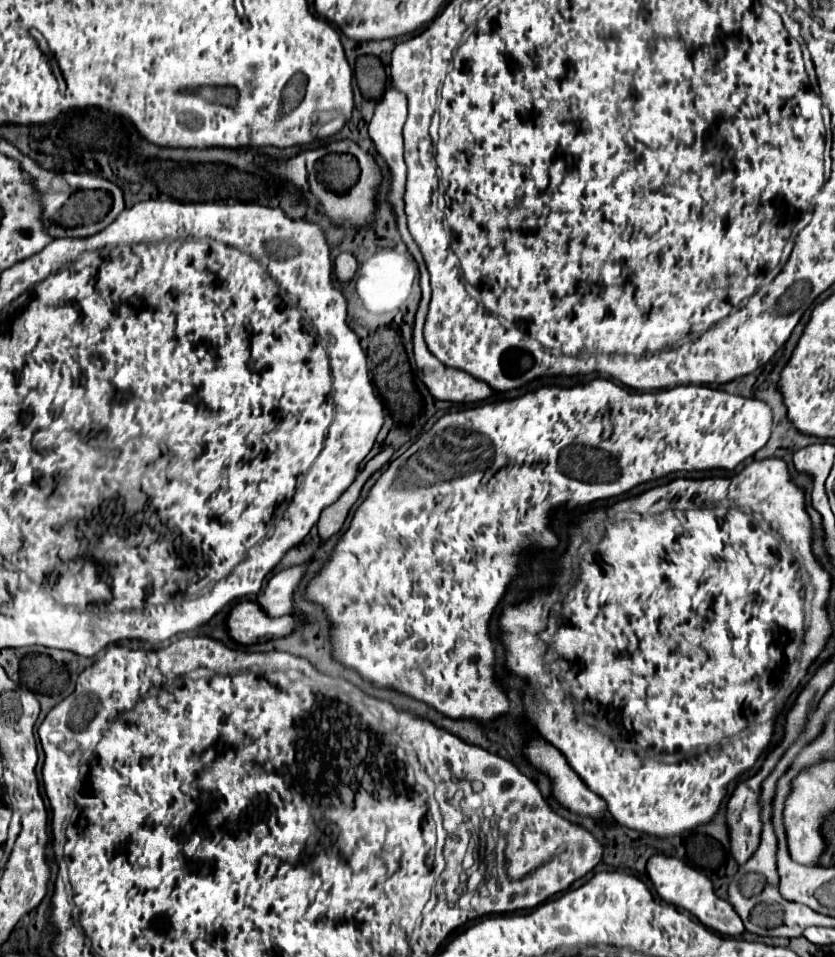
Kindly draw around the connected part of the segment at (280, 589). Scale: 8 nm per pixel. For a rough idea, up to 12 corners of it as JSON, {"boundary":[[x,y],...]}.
{"boundary":[[310,562],[288,566],[256,598],[268,616],[294,612],[294,590]]}

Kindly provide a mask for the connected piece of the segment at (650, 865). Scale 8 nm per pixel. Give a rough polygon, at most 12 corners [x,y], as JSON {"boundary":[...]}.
{"boundary":[[650,856],[646,872],[662,900],[722,936],[742,918],[710,880],[682,860]]}

